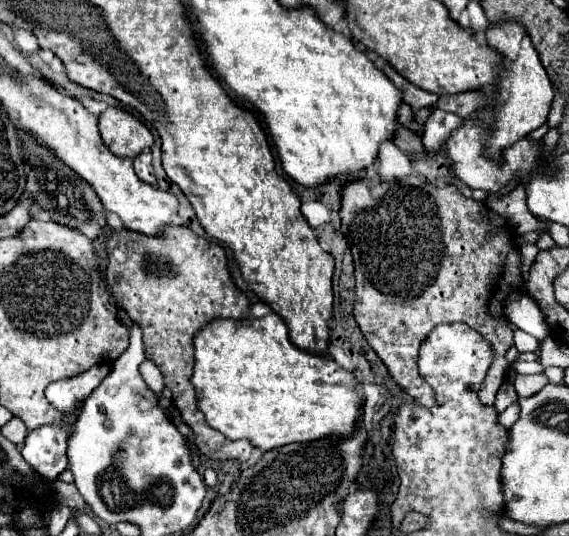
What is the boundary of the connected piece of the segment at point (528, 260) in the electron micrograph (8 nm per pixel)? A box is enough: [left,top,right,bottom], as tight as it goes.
[520,242,540,266]

